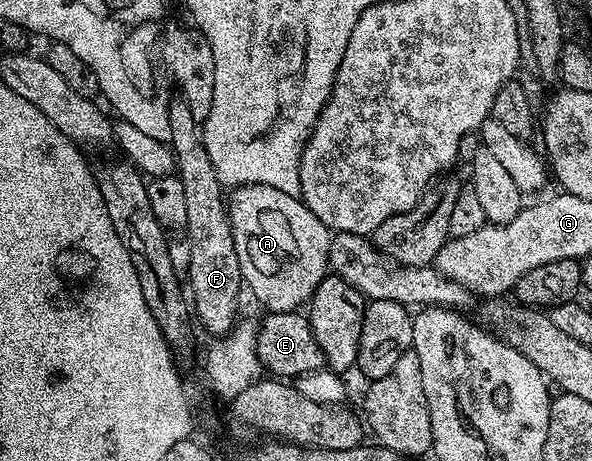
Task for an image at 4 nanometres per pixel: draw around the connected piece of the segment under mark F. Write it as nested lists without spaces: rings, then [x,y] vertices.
[[[177,98],[169,100],[168,146],[173,151],[177,177],[184,185],[188,213],[184,228],[184,236],[191,243],[192,249],[188,291],[192,296],[192,311],[197,322],[198,319],[202,322],[203,329],[210,337],[221,337],[234,326],[238,298],[242,291],[244,295],[240,257],[236,257],[236,245],[232,241],[228,199],[212,165],[212,157],[208,157],[208,149],[202,144],[200,123],[199,120],[194,120],[195,108],[185,98]]]

